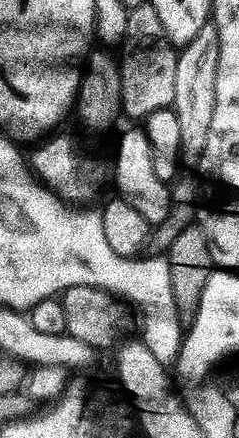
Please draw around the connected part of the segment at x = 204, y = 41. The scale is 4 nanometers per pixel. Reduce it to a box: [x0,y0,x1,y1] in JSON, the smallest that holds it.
[172,24,220,162]

